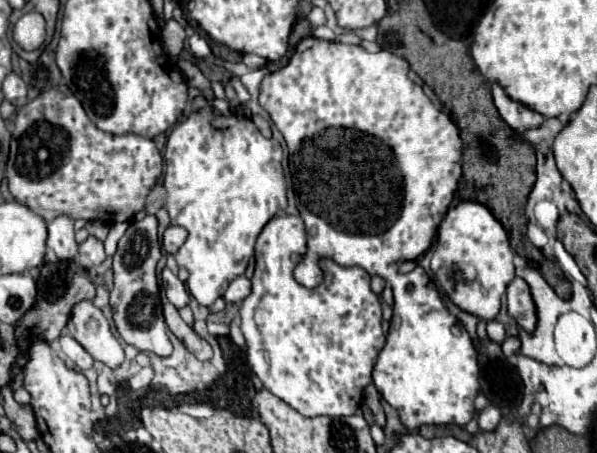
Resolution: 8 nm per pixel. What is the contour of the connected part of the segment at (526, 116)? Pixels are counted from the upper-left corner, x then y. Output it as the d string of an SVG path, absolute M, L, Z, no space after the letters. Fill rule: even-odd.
M495 81L491 83L491 91L493 91L493 101L495 101L495 107L499 109L499 115L503 117L503 121L517 129L517 131L523 131L523 129L533 129L533 127L539 127L543 123L543 115L529 109L527 105L519 103L519 101L513 101L511 97L507 97L507 93L503 91L503 87Z

